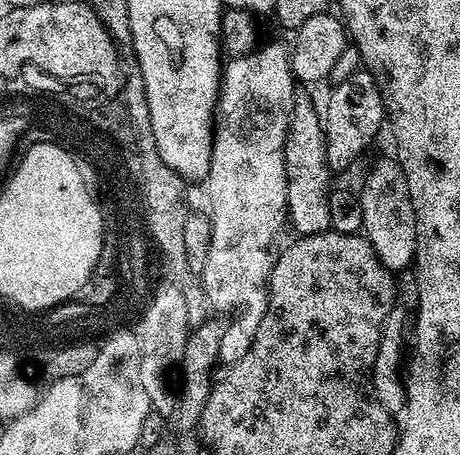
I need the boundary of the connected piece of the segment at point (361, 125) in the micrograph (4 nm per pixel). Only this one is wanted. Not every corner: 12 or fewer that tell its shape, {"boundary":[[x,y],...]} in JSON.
{"boundary":[[366,70],[330,90],[327,165],[339,174],[385,128]]}

